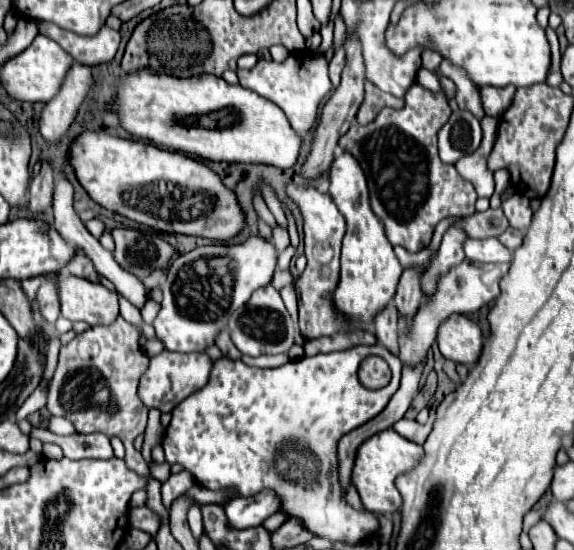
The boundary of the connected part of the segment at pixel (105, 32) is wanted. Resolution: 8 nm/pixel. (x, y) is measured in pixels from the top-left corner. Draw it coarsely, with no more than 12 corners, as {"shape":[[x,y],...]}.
{"shape":[[36,21],[74,61],[98,65],[110,61],[120,33],[102,27],[82,37],[48,21]]}

